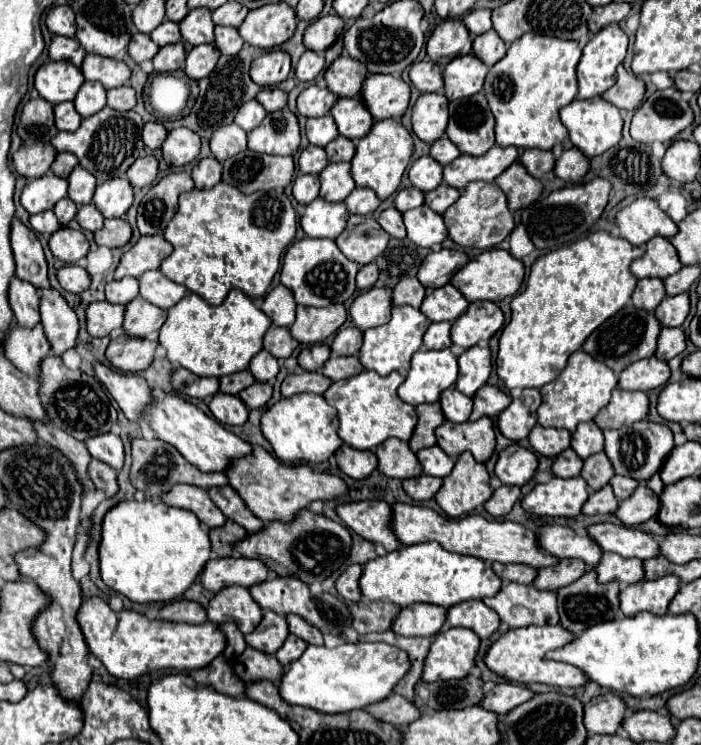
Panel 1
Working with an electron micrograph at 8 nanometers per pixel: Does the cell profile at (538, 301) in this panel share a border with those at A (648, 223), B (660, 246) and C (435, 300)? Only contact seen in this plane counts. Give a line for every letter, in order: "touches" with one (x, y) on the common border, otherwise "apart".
A: touches (630, 242)
B: touches (632, 262)
C: apart

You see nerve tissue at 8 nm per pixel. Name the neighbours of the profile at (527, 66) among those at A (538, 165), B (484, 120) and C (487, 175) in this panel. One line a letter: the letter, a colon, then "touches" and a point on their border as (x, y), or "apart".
A: touches (537, 148)
B: touches (492, 114)
C: touches (506, 146)

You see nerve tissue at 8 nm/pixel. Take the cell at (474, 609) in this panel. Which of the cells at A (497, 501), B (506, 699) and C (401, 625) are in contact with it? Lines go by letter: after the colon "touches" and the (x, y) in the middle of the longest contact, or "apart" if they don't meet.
A: apart
B: apart
C: touches (446, 617)

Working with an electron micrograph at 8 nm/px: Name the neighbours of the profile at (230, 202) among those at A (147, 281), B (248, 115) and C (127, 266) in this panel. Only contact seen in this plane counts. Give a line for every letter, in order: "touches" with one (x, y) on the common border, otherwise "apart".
A: touches (173, 281)
B: apart
C: touches (171, 251)

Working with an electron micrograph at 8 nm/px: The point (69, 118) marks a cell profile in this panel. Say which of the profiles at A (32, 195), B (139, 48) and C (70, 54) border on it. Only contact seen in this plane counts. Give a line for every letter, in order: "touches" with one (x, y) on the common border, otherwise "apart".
A: apart
B: apart
C: apart

